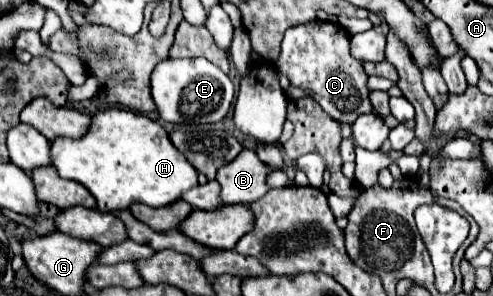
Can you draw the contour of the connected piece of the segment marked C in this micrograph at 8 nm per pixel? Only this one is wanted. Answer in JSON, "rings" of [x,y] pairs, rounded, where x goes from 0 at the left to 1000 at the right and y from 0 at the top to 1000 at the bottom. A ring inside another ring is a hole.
{"rings":[[[647,64],[590,91],[570,145],[570,179],[558,226],[562,240],[578,247],[594,287],[631,301],[631,328],[680,409],[712,422],[728,389],[757,375],[748,348],[748,307],[740,280],[744,253],[736,240],[736,213],[712,193],[708,111],[696,91]]]}

